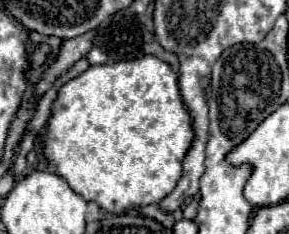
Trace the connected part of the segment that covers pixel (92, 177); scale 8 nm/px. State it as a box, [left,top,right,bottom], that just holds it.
[41,55,193,213]

